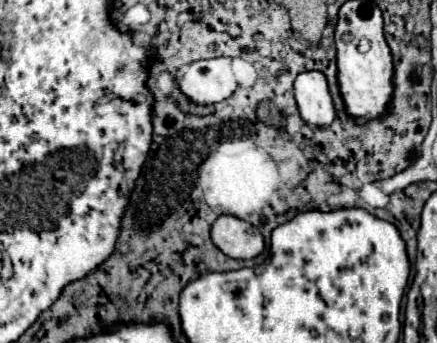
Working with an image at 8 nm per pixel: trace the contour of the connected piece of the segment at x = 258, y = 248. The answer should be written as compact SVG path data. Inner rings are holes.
M220 215L212 223L210 233L212 233L212 243L228 257L254 259L264 251L262 233L254 231L254 225L234 215Z

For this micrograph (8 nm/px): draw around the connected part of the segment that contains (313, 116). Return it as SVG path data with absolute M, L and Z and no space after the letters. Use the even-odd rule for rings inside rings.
M304 71L294 81L296 103L306 123L316 127L328 127L334 117L334 103L328 89L328 81L322 71Z

